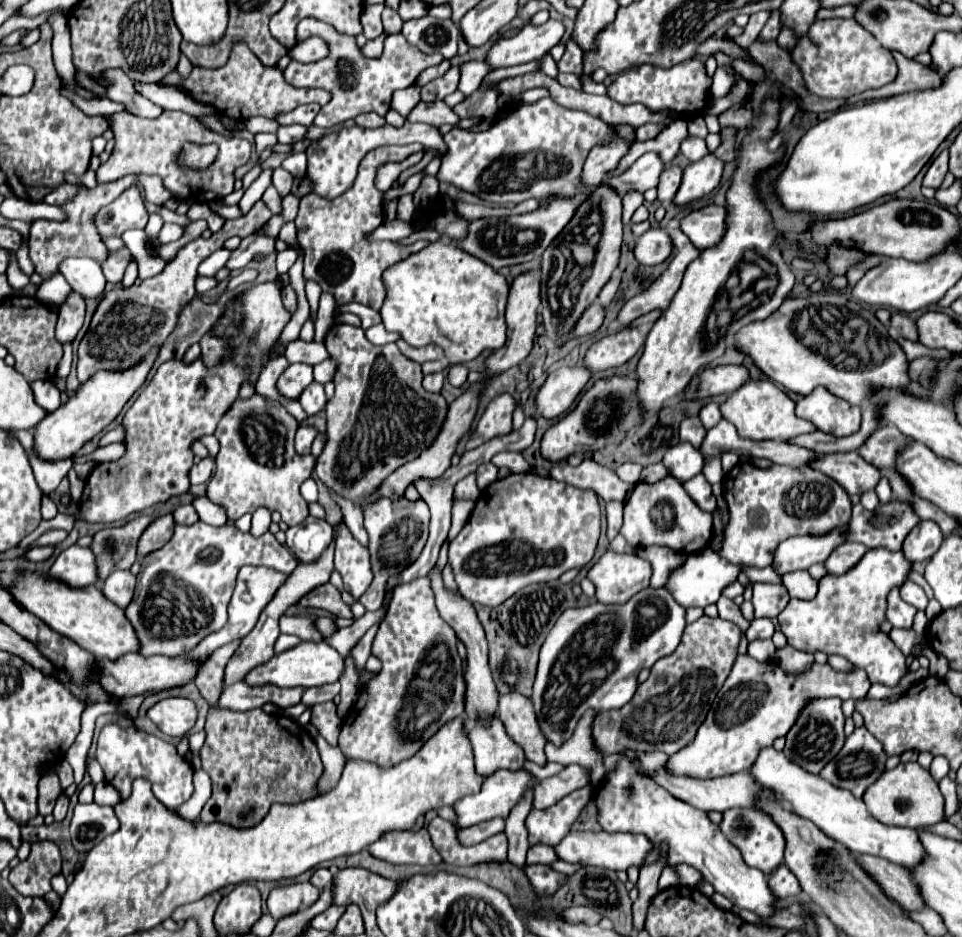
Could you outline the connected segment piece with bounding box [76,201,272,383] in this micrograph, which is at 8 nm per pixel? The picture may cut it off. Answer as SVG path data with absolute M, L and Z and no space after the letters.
M258 201L252 211L240 219L228 219L224 223L224 227L214 233L210 239L202 239L198 237L196 241L188 243L186 247L182 247L178 251L178 255L174 257L174 261L170 261L166 265L166 269L152 277L142 281L140 285L132 285L130 289L112 289L106 291L100 301L98 307L92 315L90 321L90 329L88 333L82 337L80 347L78 347L78 379L80 383L88 381L90 375L94 375L96 371L122 371L126 367L132 367L134 363L140 363L144 359L144 355L156 345L156 343L164 343L166 337L172 333L178 315L182 311L184 305L190 303L190 299L194 297L194 281L196 281L196 269L198 265L212 255L214 251L222 249L224 241L230 237L246 237L250 233L254 233L258 227L262 227L268 219L272 217L270 209L264 205L264 201Z

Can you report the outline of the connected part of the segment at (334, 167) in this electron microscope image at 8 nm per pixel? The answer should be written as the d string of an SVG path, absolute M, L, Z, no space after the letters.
M406 121L400 129L392 125L384 125L380 129L362 129L362 127L350 127L340 129L336 133L328 133L322 139L310 143L308 147L308 177L314 183L314 193L334 199L336 195L342 195L352 187L358 171L358 163L362 161L362 155L376 147L384 145L410 145L410 143L422 143L426 149L436 149L440 153L446 153L446 143L436 127L426 123L410 123Z

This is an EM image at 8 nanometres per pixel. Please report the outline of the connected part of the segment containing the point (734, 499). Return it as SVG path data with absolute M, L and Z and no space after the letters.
M748 461L738 463L722 481L724 499L730 509L730 523L726 527L724 547L720 555L734 565L754 565L768 567L774 561L774 551L778 543L794 535L824 535L834 527L846 525L850 521L852 503L834 483L834 479L814 471L810 467L786 467L774 465L772 469L758 469Z

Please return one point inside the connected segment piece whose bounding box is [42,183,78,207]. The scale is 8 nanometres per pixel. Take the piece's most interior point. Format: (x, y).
(63, 194)

